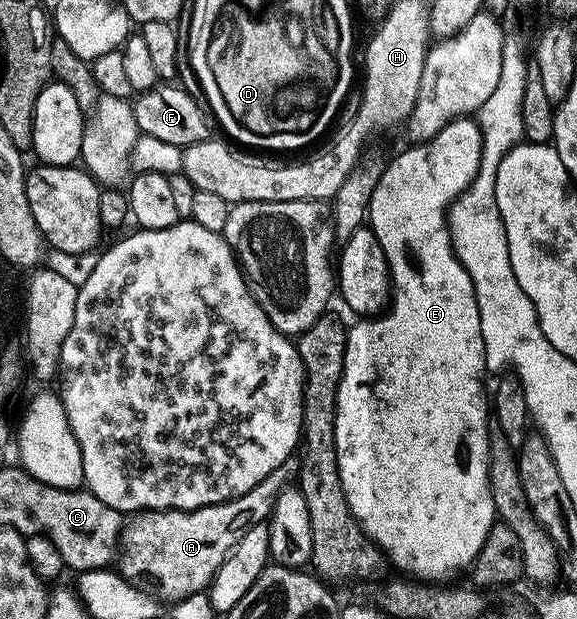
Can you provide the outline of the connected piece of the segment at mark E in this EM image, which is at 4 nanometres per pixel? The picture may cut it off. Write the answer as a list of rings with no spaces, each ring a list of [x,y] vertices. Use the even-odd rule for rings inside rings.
[[[464,117],[461,119],[455,119],[449,125],[445,125],[443,129],[431,139],[426,141],[416,142],[415,147],[411,147],[408,151],[403,151],[395,160],[388,162],[383,171],[383,175],[380,177],[379,184],[376,189],[373,190],[373,195],[369,210],[369,226],[371,232],[377,237],[377,241],[381,245],[381,249],[385,253],[385,261],[387,267],[391,270],[391,298],[389,300],[389,306],[386,308],[385,313],[380,313],[374,317],[363,317],[358,321],[359,323],[350,324],[347,327],[347,344],[345,345],[345,361],[343,362],[343,376],[339,382],[339,388],[337,389],[337,405],[335,406],[335,452],[337,453],[337,465],[339,466],[339,476],[341,477],[341,485],[343,486],[343,492],[345,497],[349,501],[349,509],[353,513],[353,517],[363,527],[365,534],[372,539],[372,541],[385,552],[388,560],[392,564],[395,563],[400,567],[400,572],[410,573],[416,580],[419,581],[443,581],[450,571],[459,571],[464,566],[465,569],[470,568],[475,558],[478,555],[478,551],[482,549],[482,545],[485,544],[486,535],[490,529],[497,522],[497,516],[495,514],[495,506],[493,505],[493,497],[491,496],[491,490],[489,489],[489,429],[487,428],[487,420],[489,418],[489,399],[483,396],[483,374],[489,370],[489,364],[485,357],[485,345],[483,344],[483,326],[481,325],[481,313],[477,309],[477,293],[475,292],[475,286],[473,281],[469,277],[469,273],[461,265],[461,261],[455,256],[455,249],[451,245],[451,228],[449,226],[449,208],[459,195],[463,191],[467,190],[467,186],[475,180],[475,174],[479,172],[479,162],[481,161],[481,153],[483,152],[483,132],[480,131],[478,122],[474,118]]]

